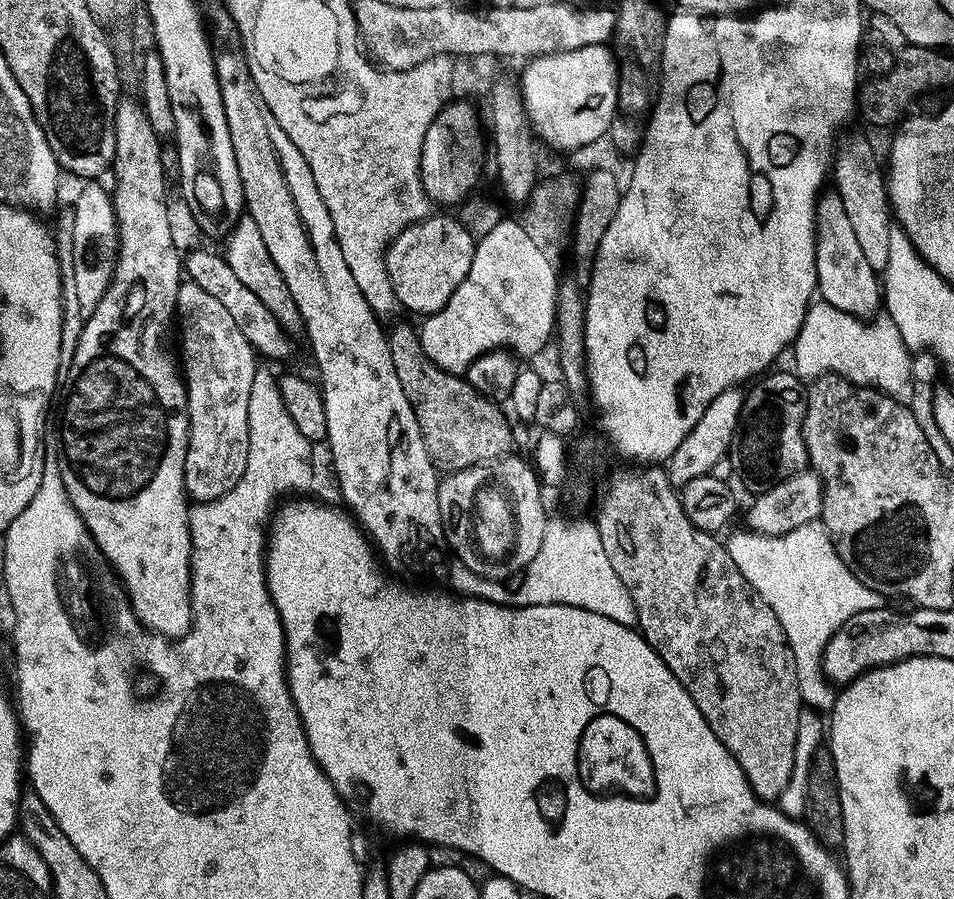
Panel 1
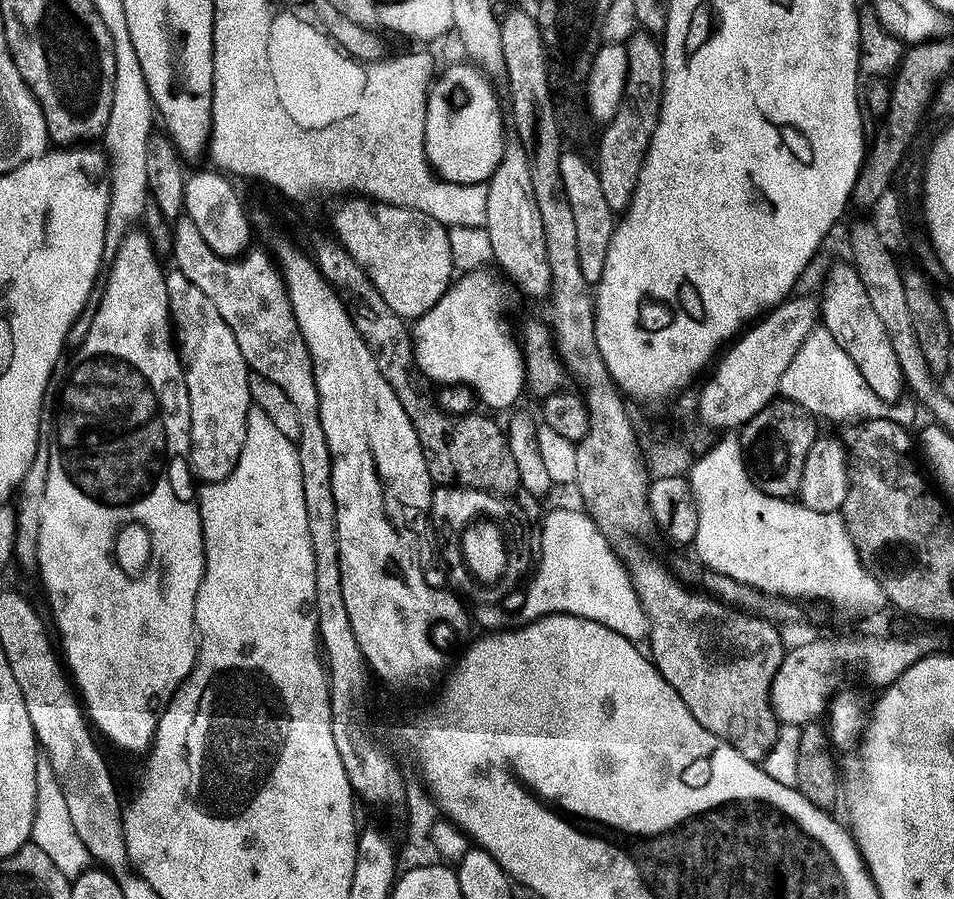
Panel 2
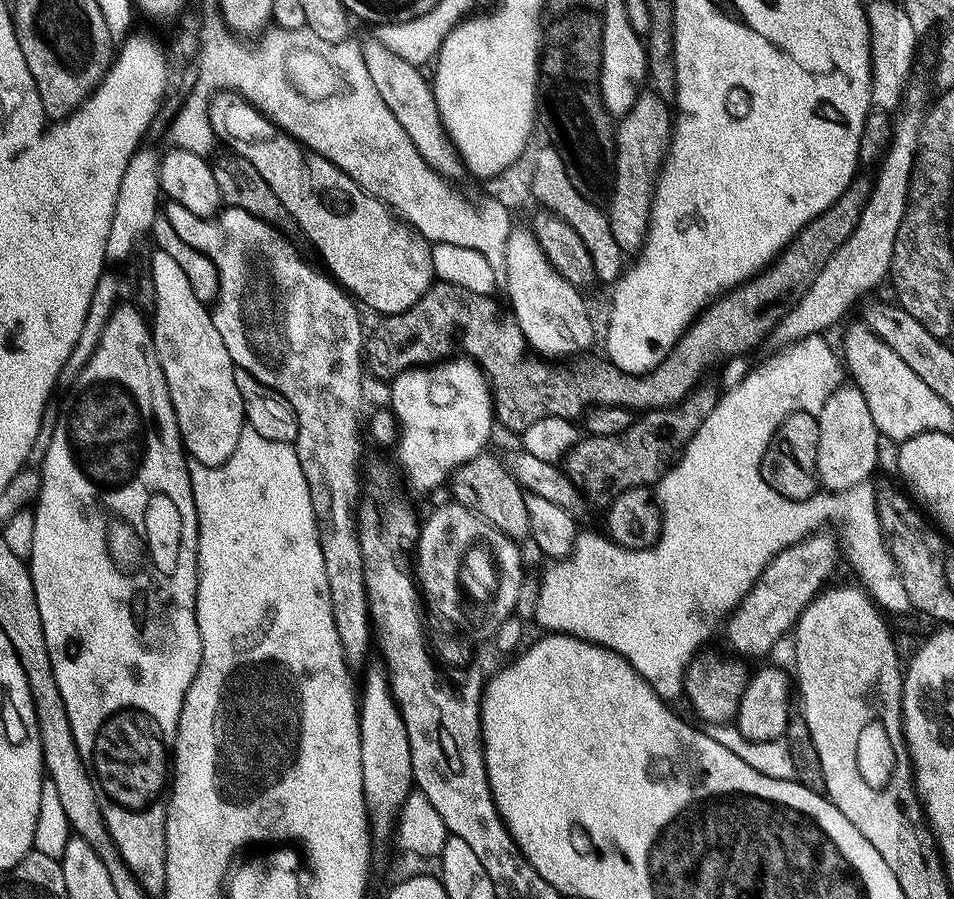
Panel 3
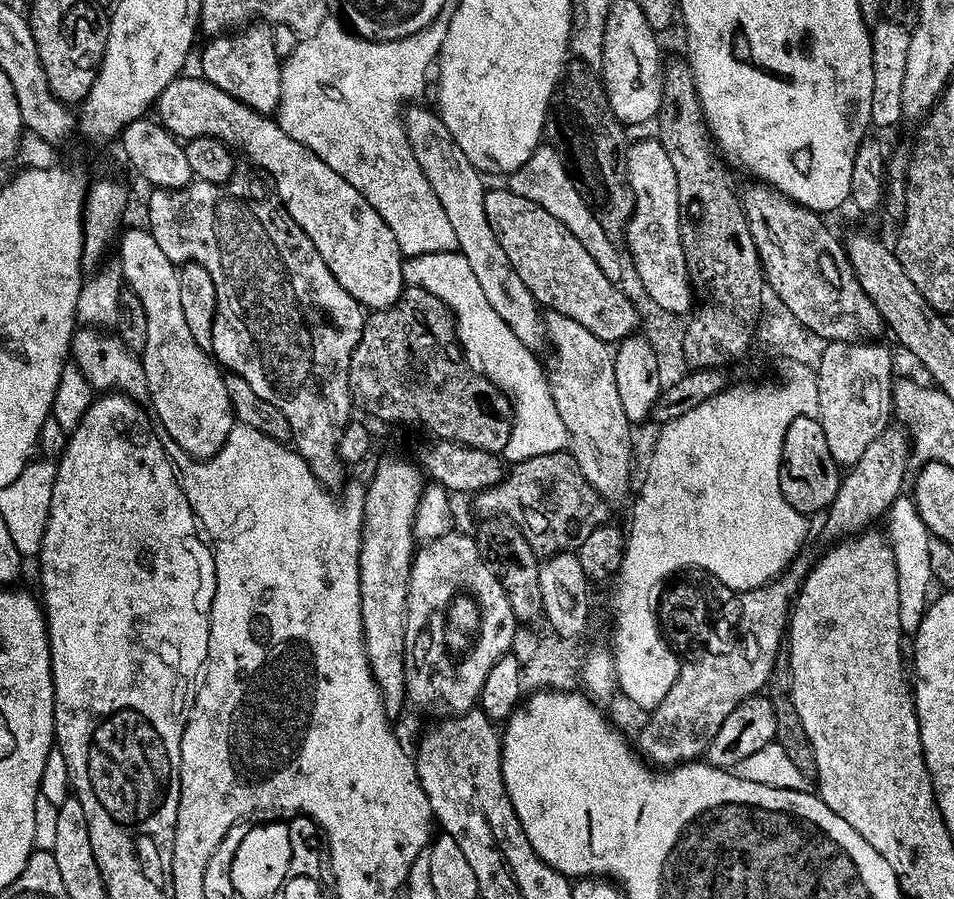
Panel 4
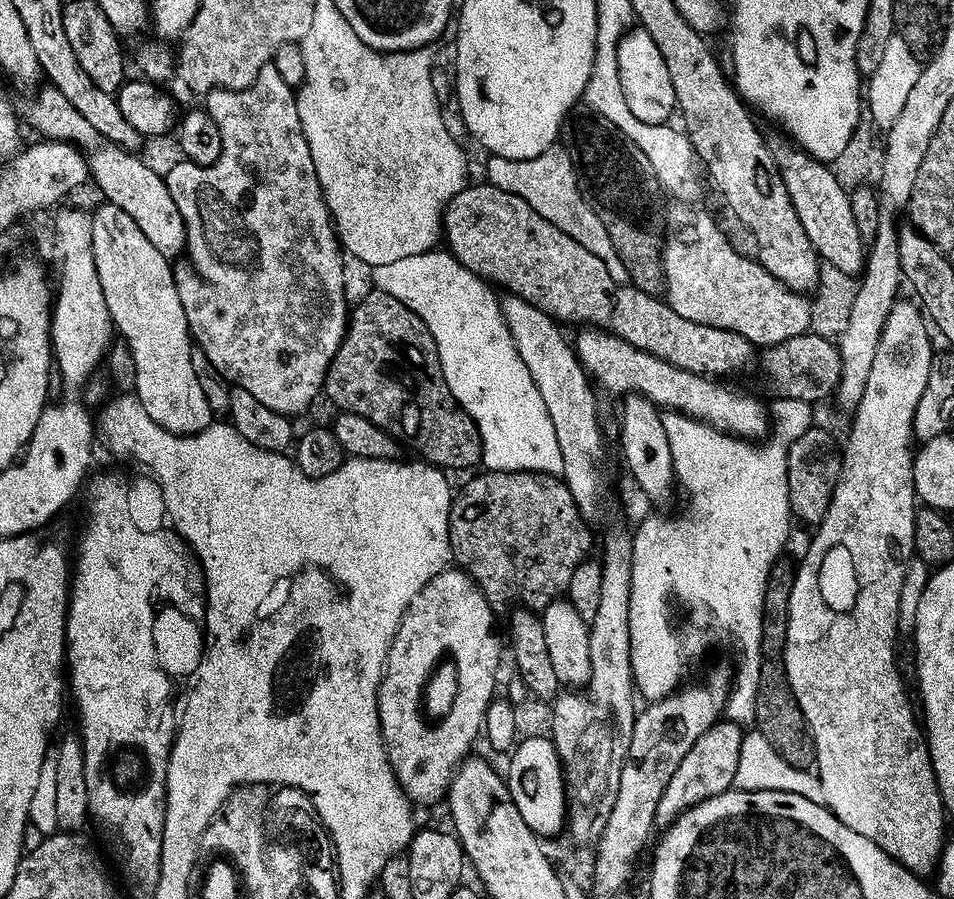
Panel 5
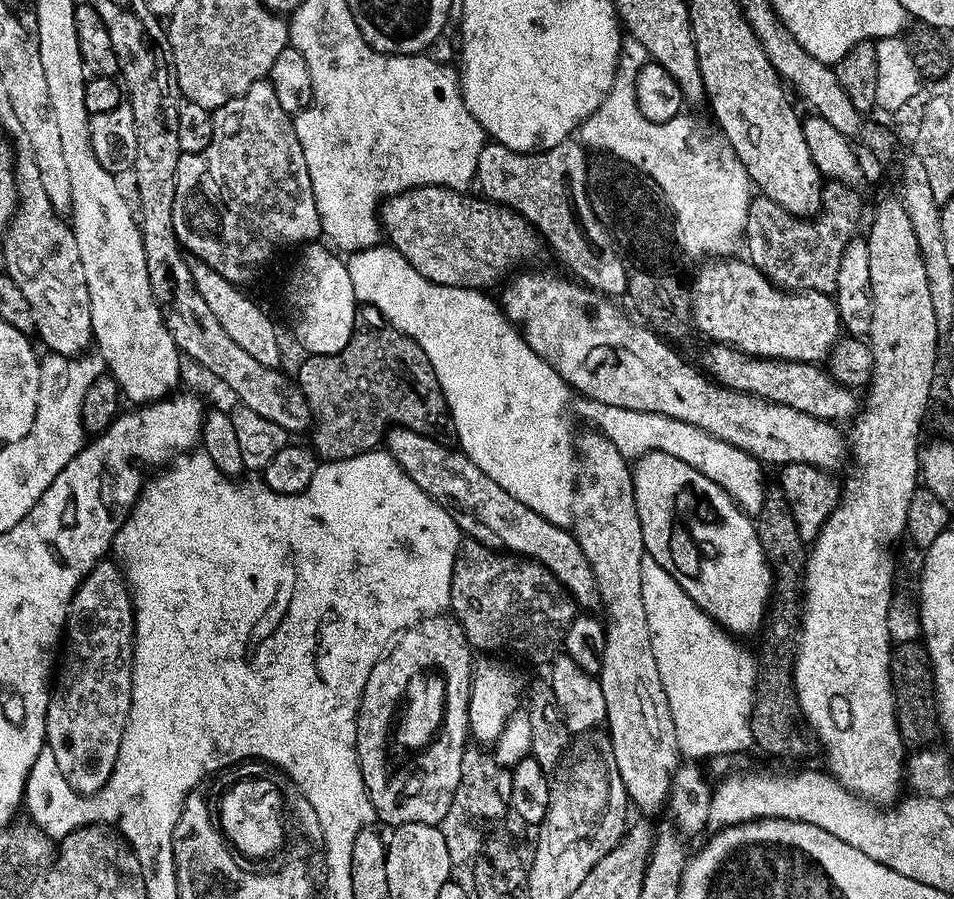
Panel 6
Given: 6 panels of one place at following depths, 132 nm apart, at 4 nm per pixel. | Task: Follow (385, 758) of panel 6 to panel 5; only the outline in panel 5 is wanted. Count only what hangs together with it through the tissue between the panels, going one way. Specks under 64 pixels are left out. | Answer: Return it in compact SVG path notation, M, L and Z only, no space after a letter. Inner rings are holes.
M447 568L433 576L411 600L404 611L402 622L394 634L392 645L388 651L388 663L380 689L378 690L378 718L384 739L384 747L388 750L388 760L392 763L392 773L400 784L405 796L413 805L436 804L445 799L456 769L464 763L476 735L480 736L484 727L484 713L493 702L496 692L496 675L500 672L500 636L494 632L486 636L488 616L494 612L491 604L481 594L481 590L468 575L459 568ZM447 654L457 666L458 694L454 702L453 712L433 722L424 709L424 698L419 691L409 696L396 696L399 692L408 692L411 688L419 689L426 677L432 672L436 661ZM496 692L496 693L495 693ZM460 712L473 712L467 720ZM468 752L468 753L467 753Z

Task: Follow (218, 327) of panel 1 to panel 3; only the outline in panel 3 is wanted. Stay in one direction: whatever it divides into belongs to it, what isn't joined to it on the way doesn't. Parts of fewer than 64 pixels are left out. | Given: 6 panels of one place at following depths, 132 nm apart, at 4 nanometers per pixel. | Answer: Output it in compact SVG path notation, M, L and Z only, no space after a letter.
M156 250L153 253L150 273L154 282L154 311L150 316L150 327L156 341L158 362L166 374L166 386L170 390L185 453L195 463L213 468L226 463L230 454L234 454L238 446L238 438L246 426L242 394L238 394L238 382L234 382L237 367L232 363L230 354L226 350L226 342L222 342L222 334L218 334L214 326L209 307L198 298L194 298L190 280L178 267L178 262L174 262L174 258L170 258L170 254L165 252Z

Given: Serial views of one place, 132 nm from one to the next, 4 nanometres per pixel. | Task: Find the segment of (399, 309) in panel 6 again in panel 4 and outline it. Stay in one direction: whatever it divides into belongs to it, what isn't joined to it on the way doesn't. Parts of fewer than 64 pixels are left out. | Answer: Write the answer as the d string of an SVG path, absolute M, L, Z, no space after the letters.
M456 250L410 256L404 262L404 279L413 288L430 290L434 298L447 306L456 321L457 339L468 367L486 380L504 380L503 387L510 401L512 429L502 453L503 459L519 462L538 454L565 451L568 431L558 420L558 410L548 407L552 402L552 389L545 365L543 368L536 361L537 353L533 349L518 342L510 326L494 311L486 294L482 294L482 286L478 286L478 278L474 278L474 270L470 270L470 262L466 262L466 258Z

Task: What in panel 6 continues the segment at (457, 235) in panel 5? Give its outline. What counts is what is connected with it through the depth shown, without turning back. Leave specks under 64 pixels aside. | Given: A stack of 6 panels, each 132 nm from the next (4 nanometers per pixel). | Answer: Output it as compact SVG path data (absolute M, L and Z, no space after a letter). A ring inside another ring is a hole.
M426 185L402 192L399 196L390 196L382 204L382 232L387 243L397 248L402 258L406 258L406 262L410 262L410 266L414 266L414 270L418 270L418 274L422 274L430 282L455 288L488 290L486 288L491 284L499 285L513 270L531 265L528 263L542 249L542 240L536 229L511 208L494 204L479 195L468 195L470 194L438 185ZM715 342L709 343L707 346L709 348L701 354L698 364L721 388L731 388L733 392L744 392L747 396L760 396L775 404L790 406L790 410L802 410L814 418L829 422L841 422L840 420L848 419L851 421L857 415L857 393L836 381L823 367L820 369L819 363L802 360L766 360L763 356L748 356L745 352L739 352L737 348L731 348L728 344Z

